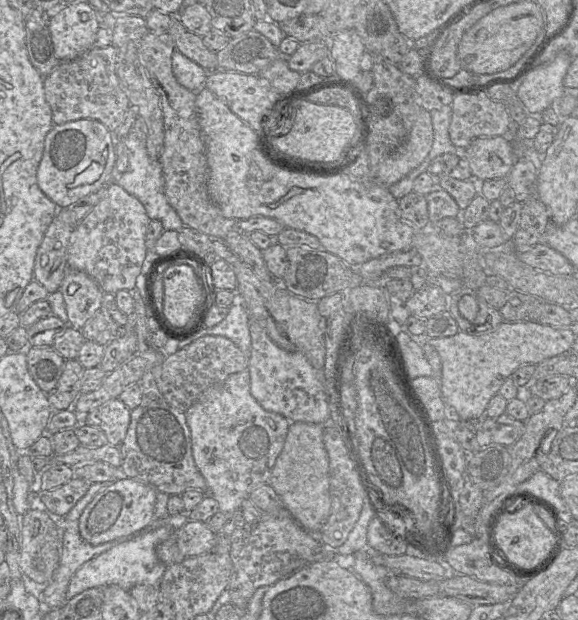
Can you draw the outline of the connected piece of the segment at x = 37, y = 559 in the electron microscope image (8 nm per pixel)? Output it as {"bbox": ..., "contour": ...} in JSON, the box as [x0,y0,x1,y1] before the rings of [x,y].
{"bbox":[19,509,63,584],"contour":[[[30,509],[21,516],[21,554],[19,567],[21,571],[39,584],[49,584],[59,565],[63,543],[63,531],[58,529],[49,512]]]}

